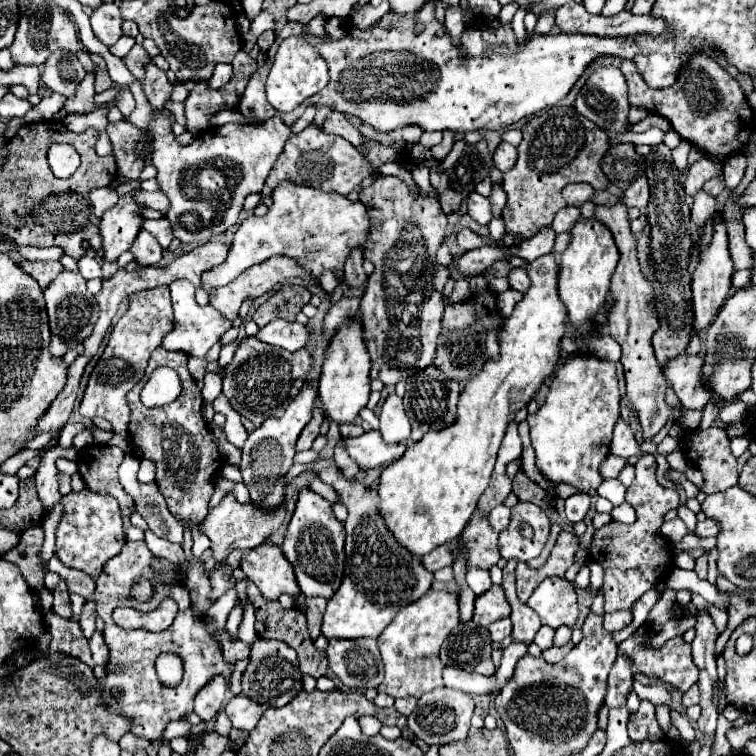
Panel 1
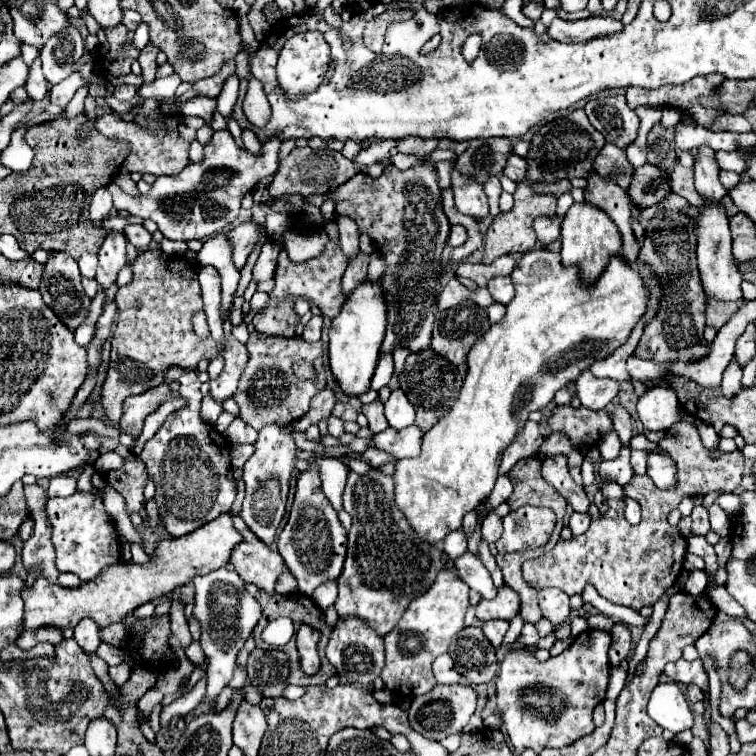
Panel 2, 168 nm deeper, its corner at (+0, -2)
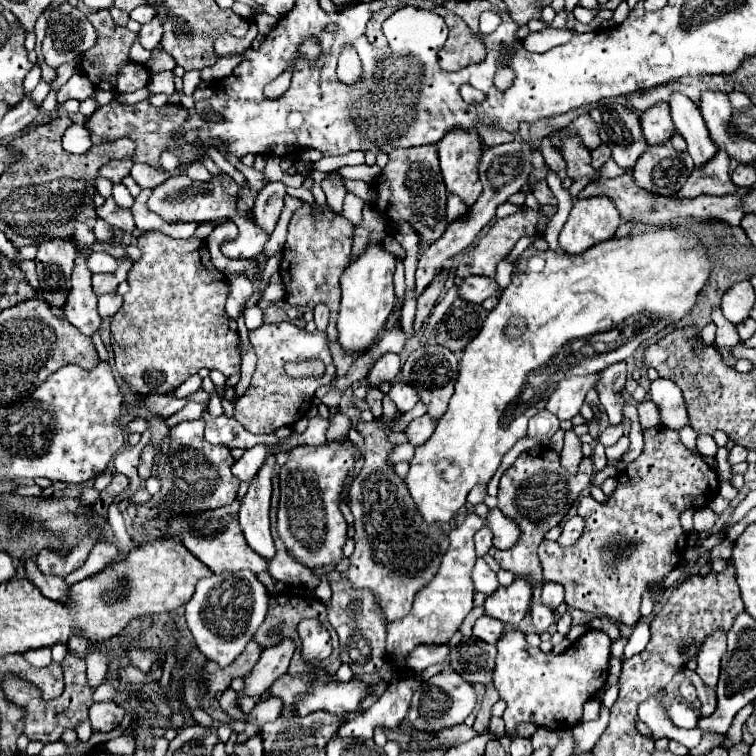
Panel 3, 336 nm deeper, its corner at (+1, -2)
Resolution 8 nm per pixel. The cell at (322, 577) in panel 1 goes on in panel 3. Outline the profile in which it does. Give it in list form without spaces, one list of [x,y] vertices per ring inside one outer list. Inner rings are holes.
[[[349,440],[329,442],[327,446],[297,446],[279,474],[279,514],[277,532],[287,552],[307,568],[335,566],[343,558],[347,522],[339,510],[339,492],[345,472],[353,466],[353,448]]]

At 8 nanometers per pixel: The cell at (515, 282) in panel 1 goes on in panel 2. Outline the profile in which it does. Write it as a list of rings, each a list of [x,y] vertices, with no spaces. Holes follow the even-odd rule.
[[[494,276],[492,280],[488,280],[486,288],[498,304],[506,306],[514,298],[514,286],[512,286],[510,276]]]

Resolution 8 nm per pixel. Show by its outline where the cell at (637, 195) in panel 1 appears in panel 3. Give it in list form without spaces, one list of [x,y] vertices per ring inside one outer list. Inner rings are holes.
[[[671,142],[663,144],[663,146],[647,146],[647,150],[643,152],[643,156],[639,158],[639,162],[635,164],[635,170],[631,170],[631,176],[635,178],[635,184],[643,190],[651,190],[651,194],[655,196],[675,196],[683,182],[687,182],[687,178],[691,176],[693,170],[693,160],[687,152],[677,152]]]

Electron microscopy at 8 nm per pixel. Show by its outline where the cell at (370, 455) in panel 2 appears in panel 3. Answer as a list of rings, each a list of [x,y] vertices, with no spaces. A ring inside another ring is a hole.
[[[399,444],[399,446],[393,448],[393,452],[389,456],[389,462],[391,464],[397,464],[401,460],[407,460],[409,462],[413,458],[413,452],[415,452],[415,448],[411,444]]]

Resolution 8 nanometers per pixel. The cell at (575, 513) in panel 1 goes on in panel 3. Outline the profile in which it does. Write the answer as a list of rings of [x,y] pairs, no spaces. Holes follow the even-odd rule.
[[[573,516],[565,522],[563,526],[563,534],[559,536],[559,544],[565,544],[565,546],[571,546],[575,544],[575,540],[581,536],[585,524],[583,524],[583,518],[581,516]]]

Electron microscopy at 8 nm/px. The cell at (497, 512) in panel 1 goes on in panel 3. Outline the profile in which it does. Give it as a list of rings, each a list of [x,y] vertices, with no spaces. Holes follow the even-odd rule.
[[[483,526],[477,534],[475,534],[475,550],[477,550],[477,556],[485,556],[489,552],[489,548],[493,546],[491,542],[491,528],[489,526]]]

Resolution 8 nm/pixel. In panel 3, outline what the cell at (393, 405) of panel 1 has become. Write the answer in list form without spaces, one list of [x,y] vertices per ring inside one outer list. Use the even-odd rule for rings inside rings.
[[[397,380],[397,382],[391,386],[389,398],[395,402],[395,406],[397,406],[397,410],[399,410],[401,414],[409,412],[409,410],[419,402],[417,392],[415,392],[409,384],[405,384],[405,382],[401,382],[401,380]]]

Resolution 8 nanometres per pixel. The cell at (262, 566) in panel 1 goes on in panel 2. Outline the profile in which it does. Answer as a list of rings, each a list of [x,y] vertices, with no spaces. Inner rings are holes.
[[[241,478],[238,480],[238,496],[230,508],[230,514],[234,528],[242,534],[244,540],[232,550],[228,564],[236,568],[236,572],[244,578],[244,582],[256,584],[260,590],[274,594],[276,580],[284,570],[284,560],[270,546],[264,546],[264,542],[260,542],[256,534],[252,534],[244,524],[244,520],[240,518],[240,502],[244,496],[245,483]]]

